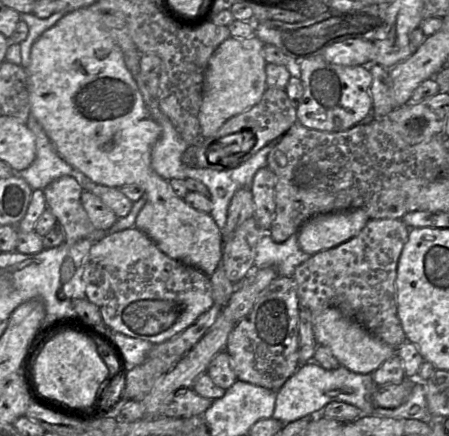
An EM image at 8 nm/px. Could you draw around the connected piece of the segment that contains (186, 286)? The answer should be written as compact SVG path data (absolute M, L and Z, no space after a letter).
M136 227L107 233L92 245L83 269L83 281L86 298L99 308L102 319L112 330L152 344L179 335L214 304L210 276L169 257Z

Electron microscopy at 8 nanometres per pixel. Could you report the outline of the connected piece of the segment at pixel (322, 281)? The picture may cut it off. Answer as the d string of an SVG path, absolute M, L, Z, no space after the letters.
M402 219L369 220L357 236L336 247L311 255L296 267L293 274L300 305L309 308L312 313L337 308L372 336L398 349L407 341L407 337L397 313L396 276L399 257L409 233L410 229Z

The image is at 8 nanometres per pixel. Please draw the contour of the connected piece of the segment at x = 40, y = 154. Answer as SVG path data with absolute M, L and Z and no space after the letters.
M31 113L28 116L27 126L36 138L36 158L28 168L17 174L20 174L33 190L43 190L62 176L70 175L75 178L77 170L57 153L44 129Z

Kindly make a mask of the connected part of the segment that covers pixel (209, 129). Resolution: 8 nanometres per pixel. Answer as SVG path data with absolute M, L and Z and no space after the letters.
M231 36L211 55L205 71L203 100L198 116L204 138L213 136L228 119L250 109L261 100L268 88L263 47L264 43L256 36Z

